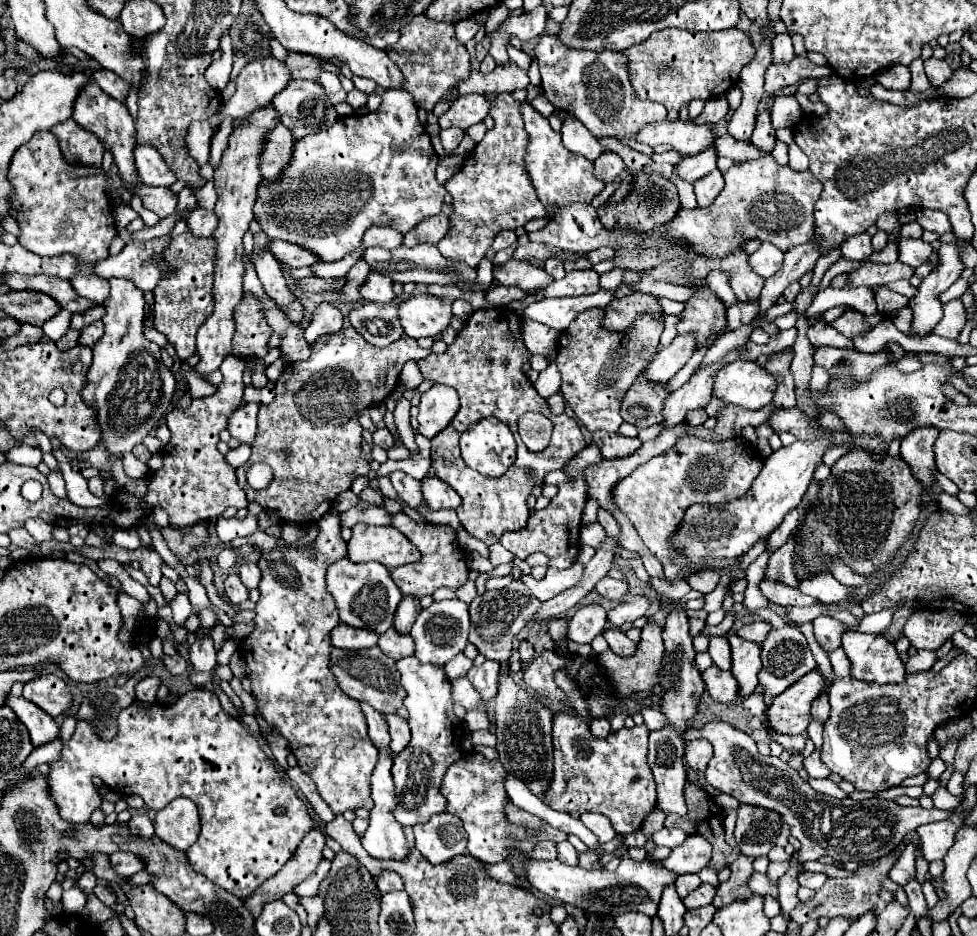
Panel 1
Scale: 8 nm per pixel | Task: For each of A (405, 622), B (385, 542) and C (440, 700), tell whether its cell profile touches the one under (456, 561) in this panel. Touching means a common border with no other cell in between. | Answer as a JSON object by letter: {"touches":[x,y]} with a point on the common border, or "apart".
{"A":{"touches":[411,596]},"B":{"touches":[412,543]},"C":"apart"}

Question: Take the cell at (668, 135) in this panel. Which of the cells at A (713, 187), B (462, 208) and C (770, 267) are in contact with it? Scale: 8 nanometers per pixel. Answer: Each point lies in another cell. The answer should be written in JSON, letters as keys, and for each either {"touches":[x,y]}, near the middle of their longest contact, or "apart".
{"A":"apart","B":"apart","C":"apart"}

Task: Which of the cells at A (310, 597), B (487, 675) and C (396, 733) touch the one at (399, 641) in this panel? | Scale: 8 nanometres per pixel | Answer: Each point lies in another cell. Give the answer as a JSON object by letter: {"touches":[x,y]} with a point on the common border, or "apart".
{"A":"apart","B":"apart","C":"apart"}

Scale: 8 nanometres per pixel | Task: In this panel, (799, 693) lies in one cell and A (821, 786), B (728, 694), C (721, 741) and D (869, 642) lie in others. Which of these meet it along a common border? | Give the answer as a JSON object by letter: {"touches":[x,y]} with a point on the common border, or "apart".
{"A":"apart","B":"apart","C":"apart","D":"apart"}

